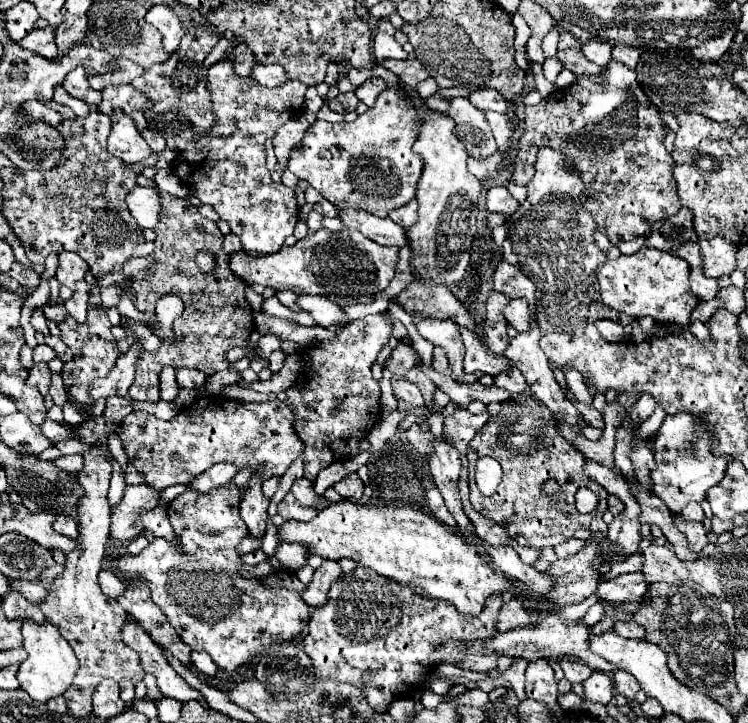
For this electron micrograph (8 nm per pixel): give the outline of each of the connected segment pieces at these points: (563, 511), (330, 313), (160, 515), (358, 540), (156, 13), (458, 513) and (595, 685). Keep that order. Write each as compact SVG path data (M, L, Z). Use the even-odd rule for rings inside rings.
M517 395L509 401L501 403L501 411L495 419L489 419L483 429L473 437L467 459L469 459L469 487L471 487L471 505L477 513L493 519L503 525L509 535L517 539L519 545L525 547L553 547L565 543L567 539L583 539L591 537L589 525L593 515L581 515L575 509L575 493L581 487L593 489L593 481L583 475L583 453L571 447L563 435L555 431L553 413L547 407L539 405L535 399L527 395ZM483 455L495 457L503 467L503 481L497 491L485 497L475 483L475 461ZM549 479L557 479L561 485L561 493L549 497L541 491L541 485Z
M301 295L299 305L315 319L317 325L321 325L325 329L329 329L331 325L339 323L345 317L345 311L339 305L331 303L329 299L317 297L317 295Z
M155 507L151 511L143 511L143 527L153 531L155 537L165 537L169 541L175 539L175 533L171 529L171 523L167 519L167 509L165 507Z
M343 499L339 503L331 503L325 509L321 509L317 517L307 523L285 521L285 525L279 529L279 539L285 543L305 543L311 549L311 553L317 553L323 559L333 561L341 557L353 559L357 565L369 567L387 579L395 579L401 587L409 587L421 597L449 601L461 613L471 617L479 617L489 595L511 591L515 587L511 579L505 579L501 571L493 569L489 559L479 553L477 545L467 543L463 535L457 535L445 523L411 507L369 507Z
M153 5L153 7L149 7L145 19L149 25L153 25L163 35L165 51L175 53L179 47L179 41L185 33L177 13L169 5Z
M435 439L431 445L433 445L433 451L425 459L431 467L431 475L435 479L435 485L441 491L445 505L451 511L451 515L455 517L461 531L475 533L471 521L467 519L467 515L461 509L461 499L459 499L459 489L457 489L457 477L461 471L459 451L455 447L451 447L445 439Z
M593 671L591 679L587 679L587 683L583 683L583 693L585 693L587 701L597 701L597 703L607 705L615 695L613 681L607 673Z

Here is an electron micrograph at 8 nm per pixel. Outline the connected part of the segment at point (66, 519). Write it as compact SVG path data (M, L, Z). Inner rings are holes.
M59 515L59 517L55 519L55 523L53 523L53 529L55 529L57 533L61 533L61 535L71 537L71 539L75 539L75 537L79 535L79 529L77 529L75 519L69 517L69 515Z

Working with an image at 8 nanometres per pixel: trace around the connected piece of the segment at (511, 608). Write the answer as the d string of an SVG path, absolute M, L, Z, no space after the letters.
M511 599L509 603L503 603L499 619L497 619L497 629L499 631L509 631L515 627L527 627L531 625L531 611L523 605L521 599Z

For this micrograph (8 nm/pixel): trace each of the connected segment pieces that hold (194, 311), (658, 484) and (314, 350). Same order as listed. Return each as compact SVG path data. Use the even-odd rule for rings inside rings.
M163 193L161 195L163 213L161 223L155 227L155 251L153 259L161 265L157 273L149 273L145 279L135 279L135 307L147 315L153 315L155 303L163 297L163 293L173 293L185 303L185 311L174 323L176 343L165 341L157 353L143 351L137 363L135 381L129 389L131 399L141 399L149 403L157 403L159 394L159 375L163 365L179 367L191 367L199 369L207 375L213 375L217 371L227 371L229 361L225 359L225 351L231 347L247 347L247 337L253 333L253 311L245 299L247 285L239 281L235 275L231 275L227 267L227 253L221 247L221 231L216 223L205 219L195 205L191 205L187 199L179 199L173 195ZM185 227L189 231L185 231ZM201 249L209 249L215 253L215 271L213 273L199 273L199 265L195 261L197 253ZM163 287L163 293L159 291Z
M687 411L667 415L661 423L655 437L657 469L651 471L651 479L655 495L659 495L659 499L663 499L673 513L681 513L683 507L691 501L705 501L707 491L723 479L731 455L715 455L711 447L715 447L711 431L703 423L699 423L695 415L687 415Z
M387 311L367 315L359 321L349 323L339 329L337 337L331 341L315 341L301 349L301 367L307 375L307 385L303 389L287 389L287 405L297 411L297 435L305 443L305 477L315 481L317 473L331 465L333 461L347 461L351 455L359 453L359 437L367 437L373 425L381 419L381 389L371 377L371 365L377 359L381 347L389 341L393 323Z

